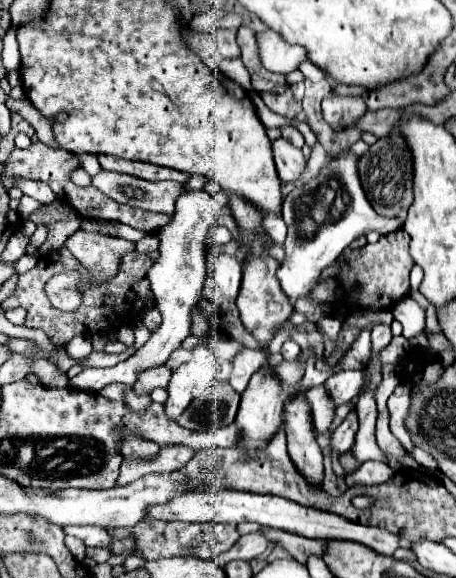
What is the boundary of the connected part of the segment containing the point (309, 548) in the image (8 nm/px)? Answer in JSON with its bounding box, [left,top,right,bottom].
[261,528,323,562]

